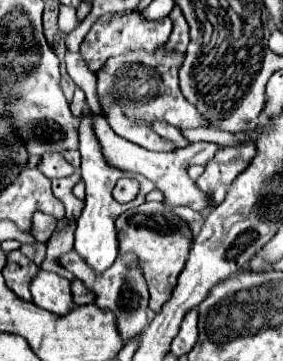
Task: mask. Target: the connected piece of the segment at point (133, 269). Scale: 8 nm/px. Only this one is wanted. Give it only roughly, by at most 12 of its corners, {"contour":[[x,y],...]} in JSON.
{"contour":[[76,251],[60,257],[116,315],[124,341],[148,325],[148,289],[136,257],[94,273]]}

